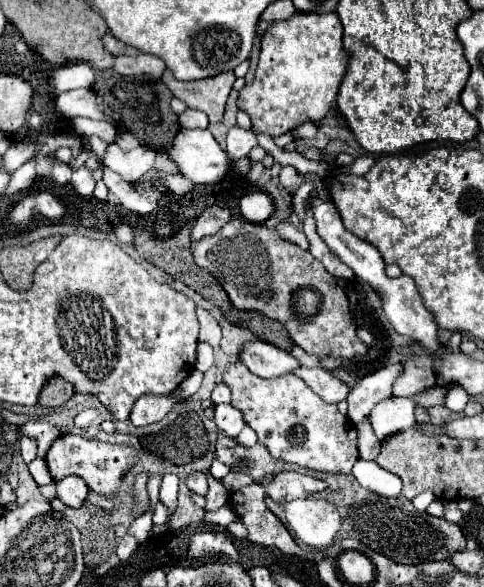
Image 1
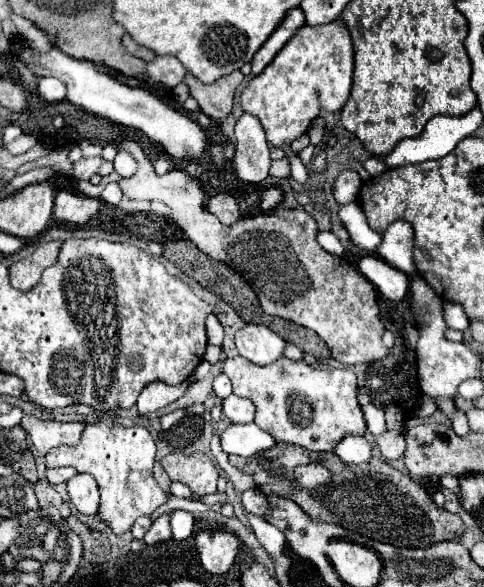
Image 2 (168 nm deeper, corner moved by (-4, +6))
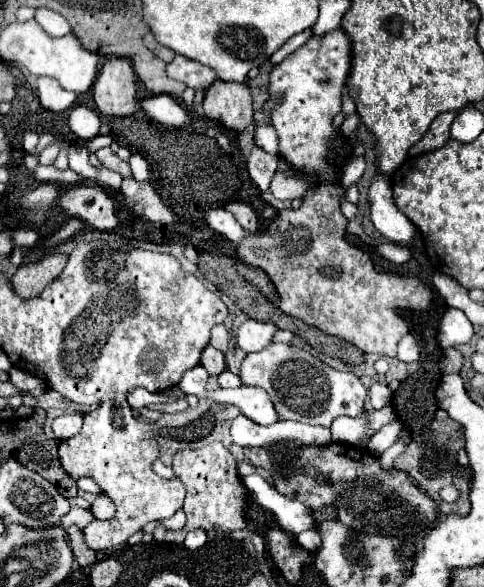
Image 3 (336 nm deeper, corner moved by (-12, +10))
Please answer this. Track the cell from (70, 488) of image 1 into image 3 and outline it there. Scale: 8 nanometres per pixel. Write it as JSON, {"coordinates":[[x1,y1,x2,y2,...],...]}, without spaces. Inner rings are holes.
{"coordinates":[[98,494,96,500,92,502,92,508,90,508,90,510,92,510,94,518,98,518,98,520,108,520,108,518,112,518,114,512,116,512,112,500,110,500,106,494]]}

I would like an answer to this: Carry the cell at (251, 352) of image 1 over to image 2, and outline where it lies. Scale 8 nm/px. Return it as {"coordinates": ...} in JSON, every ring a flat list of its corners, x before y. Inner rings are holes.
{"coordinates":[[248,324,236,332,236,348,246,360,258,366,268,366,284,354,286,342,266,326]]}

